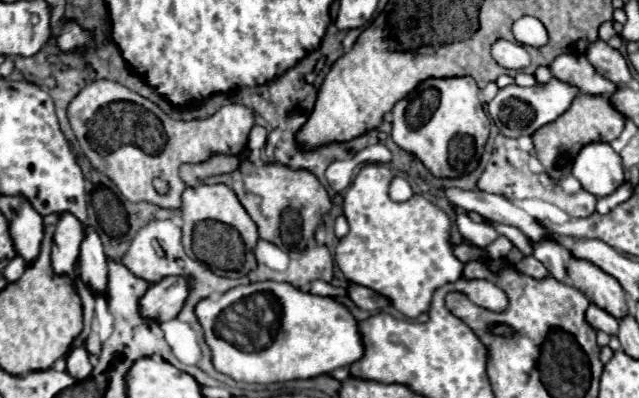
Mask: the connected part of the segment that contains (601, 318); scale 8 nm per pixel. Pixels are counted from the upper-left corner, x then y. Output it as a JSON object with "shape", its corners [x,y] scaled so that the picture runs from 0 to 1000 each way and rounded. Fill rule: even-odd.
{"shape":[[[923,764],[920,769],[920,779],[917,779],[917,804],[933,824],[933,829],[942,829],[942,834],[948,834],[948,839],[964,839],[964,824],[967,824],[967,804],[958,794],[958,789],[951,789],[948,779],[942,779],[942,774],[936,774],[933,764]]]}

